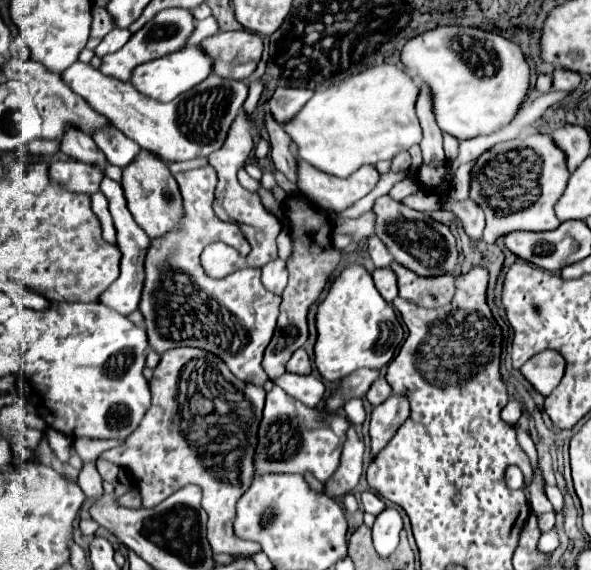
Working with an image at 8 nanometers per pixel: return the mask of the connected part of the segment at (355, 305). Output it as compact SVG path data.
M348 266L332 282L316 314L318 340L314 346L316 368L328 382L342 380L358 368L382 370L404 340L402 322L394 308L380 296L372 276L362 266Z

